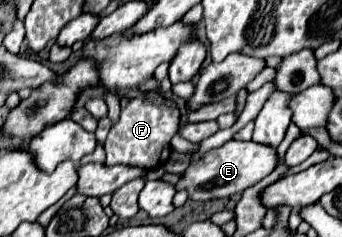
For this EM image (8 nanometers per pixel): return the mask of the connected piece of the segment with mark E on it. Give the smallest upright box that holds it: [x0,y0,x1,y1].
[175,141,277,201]

